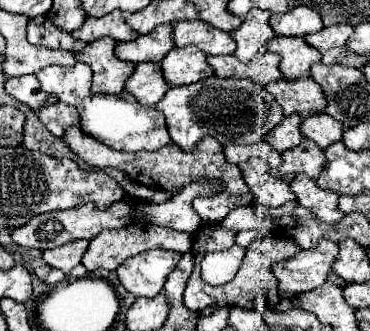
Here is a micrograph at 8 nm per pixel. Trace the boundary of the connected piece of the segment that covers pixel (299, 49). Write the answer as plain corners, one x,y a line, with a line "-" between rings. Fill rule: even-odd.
275,37
267,43
267,49
281,55
279,71
285,79
307,77
313,63
321,61
321,53
305,43
303,37

